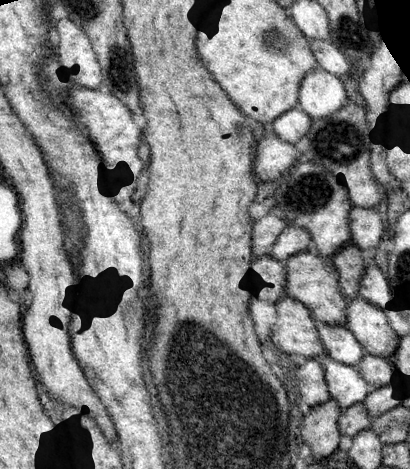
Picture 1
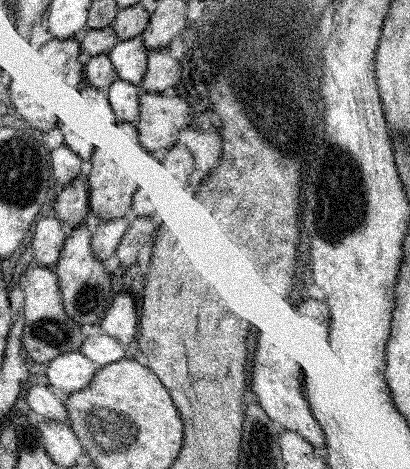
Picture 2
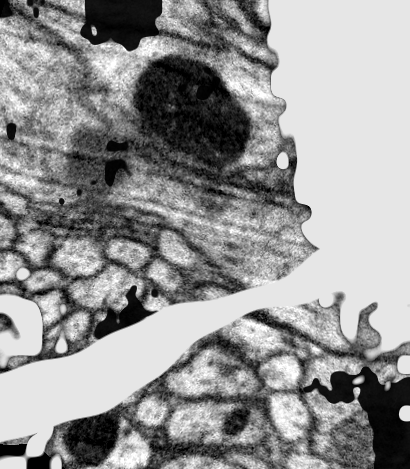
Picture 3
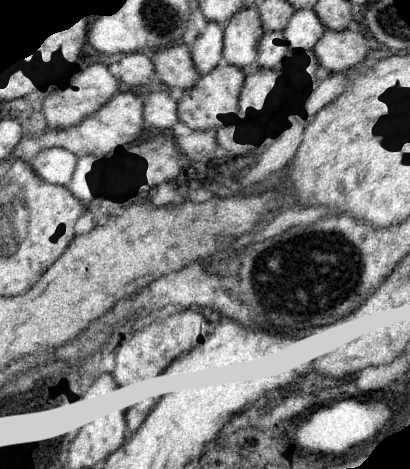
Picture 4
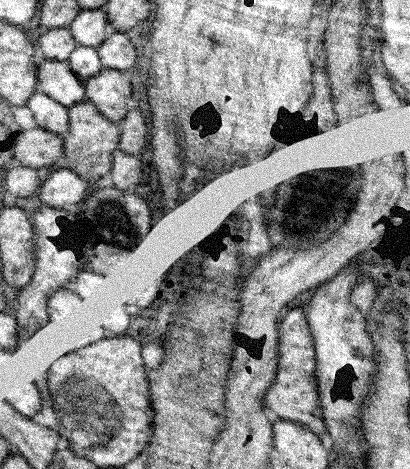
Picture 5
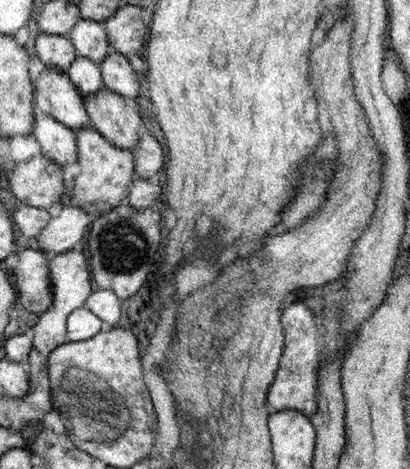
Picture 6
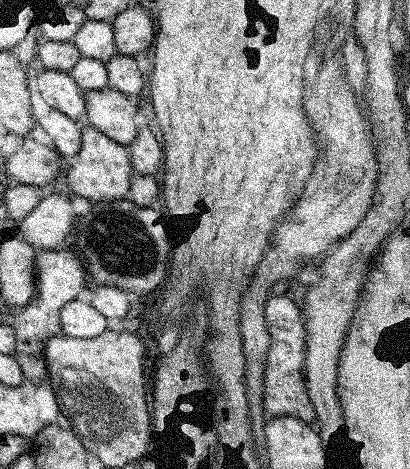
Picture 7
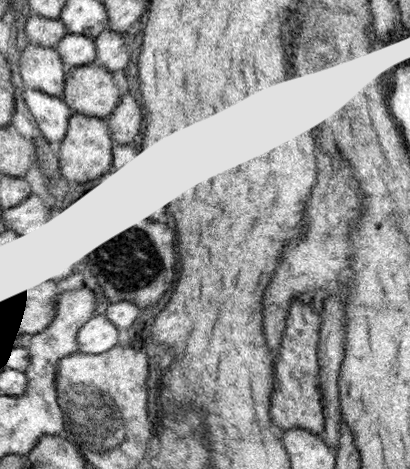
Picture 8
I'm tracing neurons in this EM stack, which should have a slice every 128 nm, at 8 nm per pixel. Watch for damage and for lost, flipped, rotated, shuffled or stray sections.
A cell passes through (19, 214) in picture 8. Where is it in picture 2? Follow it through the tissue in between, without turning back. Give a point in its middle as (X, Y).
(107, 237)

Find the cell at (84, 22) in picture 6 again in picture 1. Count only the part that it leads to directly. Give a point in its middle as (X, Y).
(344, 385)

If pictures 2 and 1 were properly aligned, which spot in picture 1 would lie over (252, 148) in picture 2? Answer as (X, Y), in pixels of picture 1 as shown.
(217, 310)

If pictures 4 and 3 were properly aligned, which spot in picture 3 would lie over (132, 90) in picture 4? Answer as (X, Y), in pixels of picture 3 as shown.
(173, 398)

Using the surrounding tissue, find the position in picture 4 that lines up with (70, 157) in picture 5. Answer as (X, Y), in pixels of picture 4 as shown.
(182, 91)

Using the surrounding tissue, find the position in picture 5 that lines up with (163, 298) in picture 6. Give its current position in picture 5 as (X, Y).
(182, 313)

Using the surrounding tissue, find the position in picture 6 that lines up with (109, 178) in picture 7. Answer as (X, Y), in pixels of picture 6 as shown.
(109, 185)

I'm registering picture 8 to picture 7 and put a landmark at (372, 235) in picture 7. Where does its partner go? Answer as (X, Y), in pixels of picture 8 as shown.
(380, 263)

